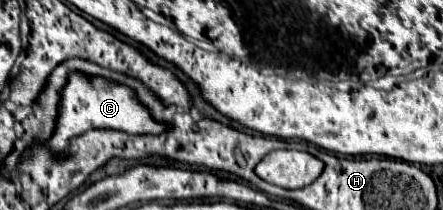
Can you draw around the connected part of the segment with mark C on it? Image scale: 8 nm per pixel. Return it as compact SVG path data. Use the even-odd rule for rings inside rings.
M73 71L67 77L65 87L59 91L57 117L51 139L45 141L45 147L53 153L57 161L69 157L69 141L71 137L85 135L91 129L113 129L129 135L159 135L171 129L171 123L157 121L151 111L139 101L135 89L115 83L113 79L105 79L99 75L87 75L83 71Z

